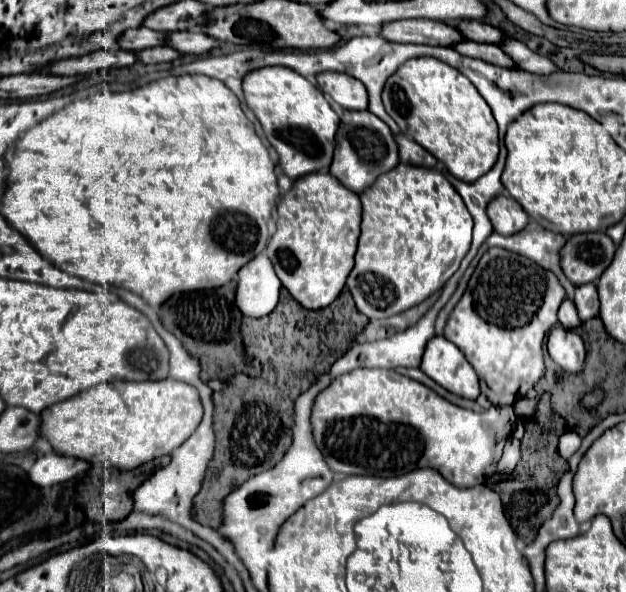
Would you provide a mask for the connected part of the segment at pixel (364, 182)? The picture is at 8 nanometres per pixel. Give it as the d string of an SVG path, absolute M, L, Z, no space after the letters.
M345 110L341 116L341 124L337 130L337 146L335 146L335 156L331 162L331 174L349 190L353 192L363 192L367 186L375 182L377 176L393 170L399 164L399 154L397 154L397 144L395 138L389 130L389 126L379 120L375 114L369 110L361 112L351 112Z

